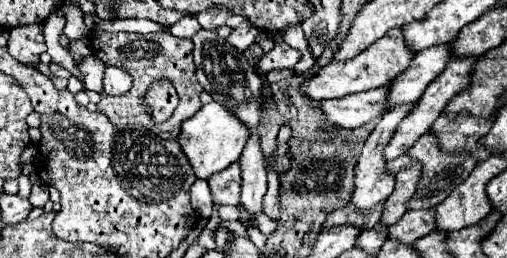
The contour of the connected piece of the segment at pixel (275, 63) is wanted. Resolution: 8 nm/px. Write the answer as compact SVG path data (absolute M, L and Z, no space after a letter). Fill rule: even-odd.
M277 43L273 47L273 51L269 51L269 53L265 53L261 57L259 65L265 71L273 71L273 69L293 69L299 59L301 59L301 51L293 49L287 43Z

